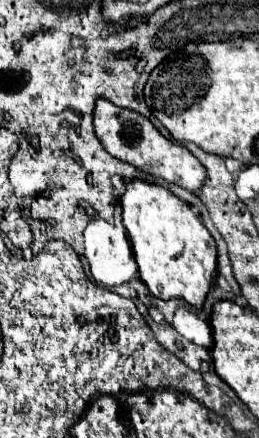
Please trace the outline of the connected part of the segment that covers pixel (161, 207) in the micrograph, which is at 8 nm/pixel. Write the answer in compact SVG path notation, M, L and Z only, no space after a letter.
M133 180L121 198L123 226L131 238L141 280L155 298L181 298L195 308L203 308L217 272L217 246L209 230L171 190Z

